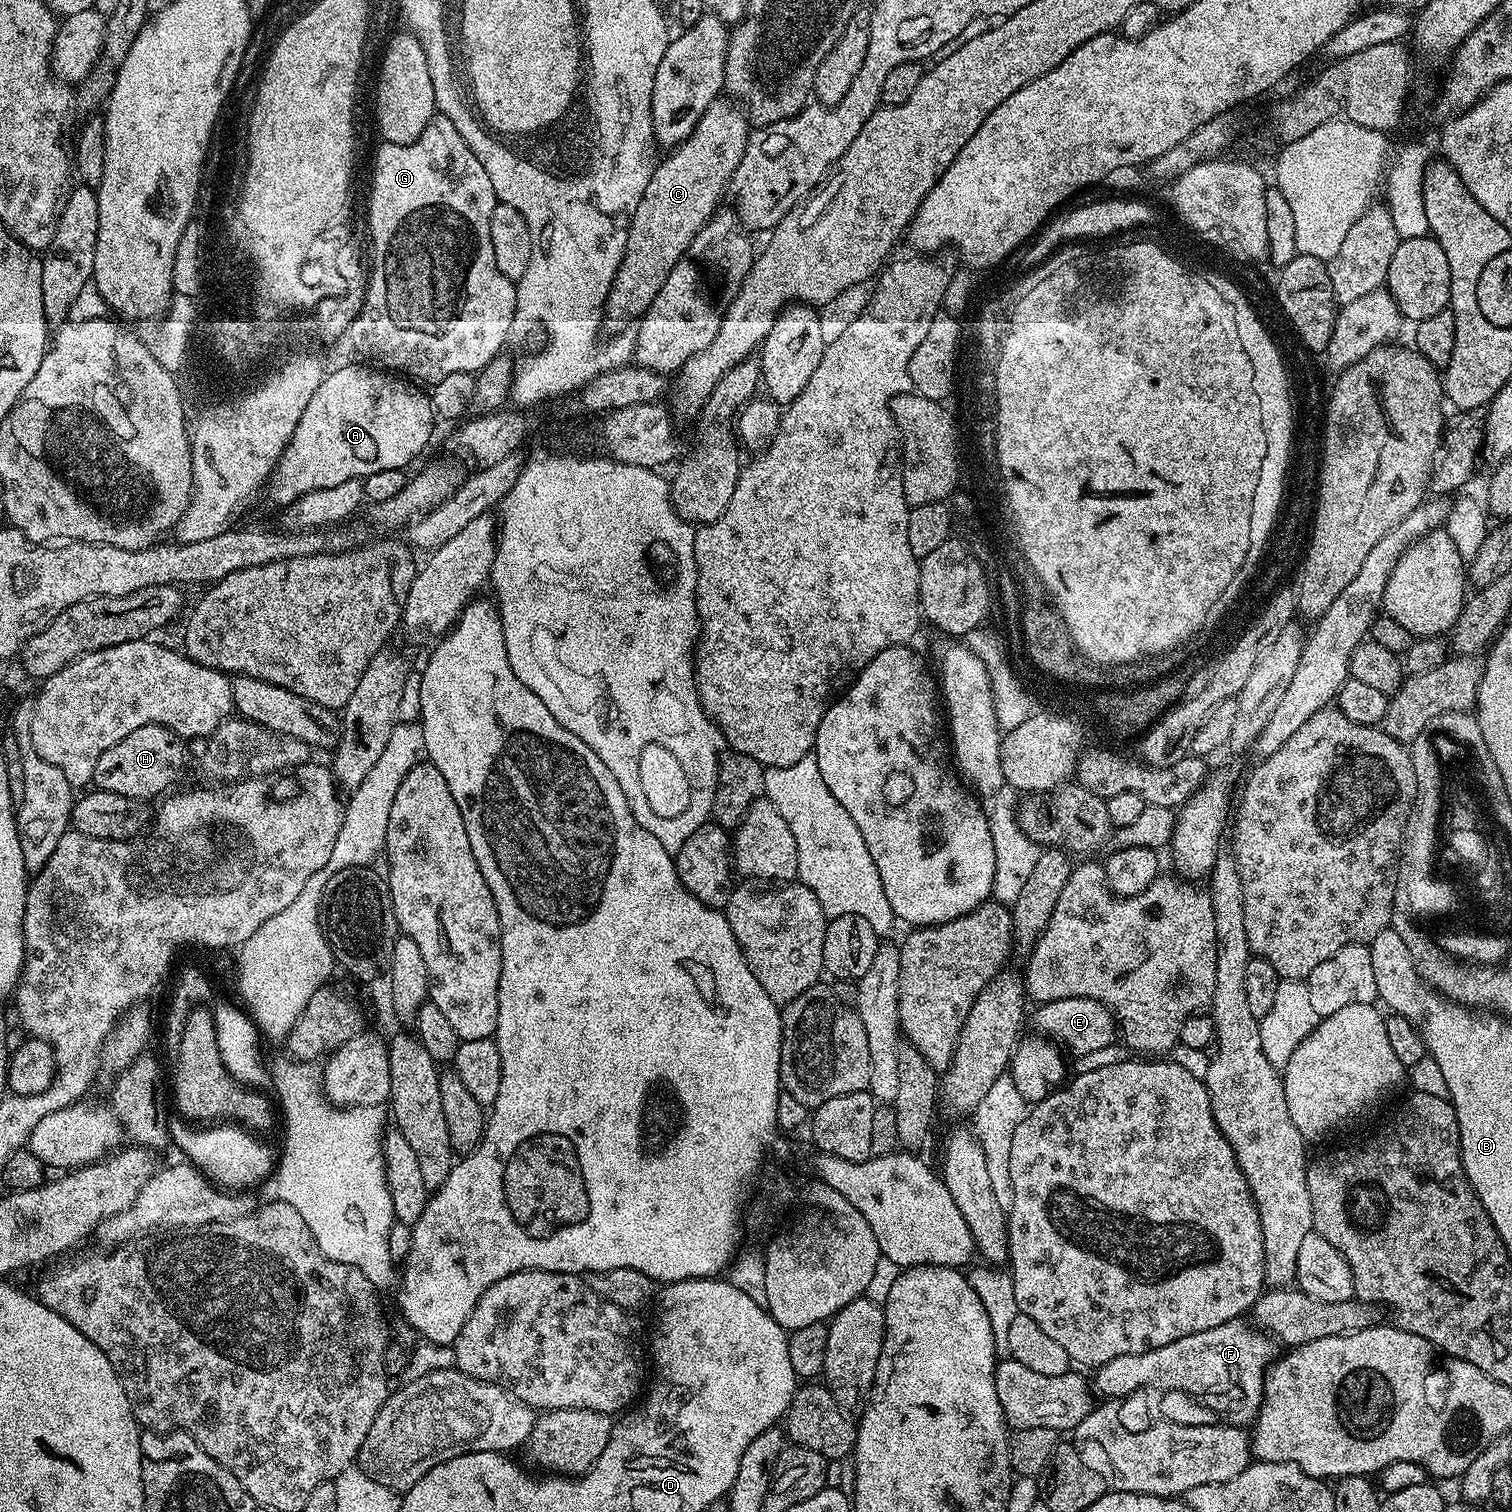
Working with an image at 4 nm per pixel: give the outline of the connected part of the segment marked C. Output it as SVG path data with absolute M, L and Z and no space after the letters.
M718 98L713 104L706 110L706 114L698 122L698 126L694 126L694 130L689 136L681 142L680 145L671 149L667 153L668 157L659 165L658 163L653 167L651 176L648 177L648 185L646 190L642 194L642 198L638 202L638 206L634 210L632 215L632 221L630 222L630 230L628 231L628 237L626 238L626 250L624 251L624 257L622 262L618 266L618 274L614 278L614 282L610 286L608 291L608 297L604 303L604 310L607 319L612 320L632 320L631 322L639 321L644 312L650 306L650 302L654 302L654 298L662 290L662 282L666 282L666 278L670 278L670 270L674 270L674 266L679 260L685 259L689 255L688 247L691 249L696 242L696 235L699 234L701 228L712 219L714 213L717 211L718 205L716 203L720 200L720 195L723 194L724 188L729 187L734 170L738 166L738 162L742 162L742 154L746 150L748 141L750 139L750 121L741 105L733 102L728 98Z

